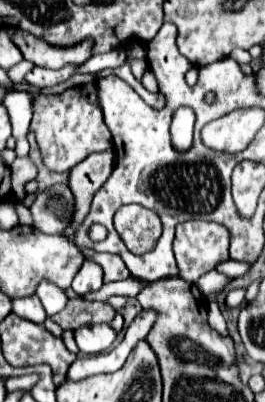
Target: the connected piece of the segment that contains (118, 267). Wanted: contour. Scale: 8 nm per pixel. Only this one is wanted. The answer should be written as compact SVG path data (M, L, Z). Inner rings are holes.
M82 249L82 255L86 261L96 261L102 269L104 269L103 282L112 283L112 281L120 281L130 277L124 261L120 261L120 257L112 257L110 253L98 253L94 249Z

